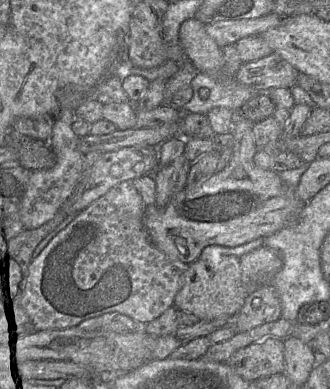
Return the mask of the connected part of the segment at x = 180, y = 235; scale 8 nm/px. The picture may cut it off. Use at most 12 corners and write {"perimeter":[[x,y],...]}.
{"perimeter":[[233,112],[233,155],[165,207],[152,243],[191,264],[293,224],[306,205],[254,163],[254,123]]}

